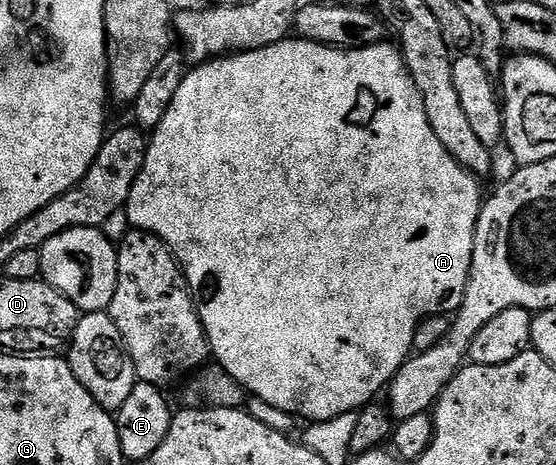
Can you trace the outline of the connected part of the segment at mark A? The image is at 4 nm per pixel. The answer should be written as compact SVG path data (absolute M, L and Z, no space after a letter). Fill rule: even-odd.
M289 36L284 41L275 43L273 46L247 50L241 53L230 53L228 56L214 58L201 65L194 65L186 73L183 84L179 84L179 92L175 92L175 100L171 100L171 108L167 108L167 116L159 120L159 124L151 132L147 156L143 164L143 172L139 180L135 180L135 188L131 188L131 196L127 200L123 211L124 217L129 217L129 226L135 230L146 230L159 240L163 240L169 246L169 251L177 258L182 274L185 275L185 284L193 296L193 303L197 306L197 314L201 317L201 323L205 329L205 335L209 341L209 348L216 365L221 366L229 373L237 383L245 389L246 395L258 398L285 414L298 414L309 422L326 422L335 416L352 414L360 411L362 406L370 405L377 393L388 387L389 381L396 376L399 368L414 353L415 332L417 325L424 318L434 316L449 316L456 312L463 304L463 296L467 292L467 280L471 268L471 256L473 255L473 237L477 227L477 218L481 215L483 205L483 193L478 175L470 170L465 170L439 144L439 136L431 132L431 120L427 120L427 108L423 108L423 96L419 96L419 88L415 88L415 80L411 80L411 72L407 72L407 64L403 60L400 49L396 45L386 44L360 46L357 49L337 49L334 46L325 46L323 43L309 42L300 36Z

